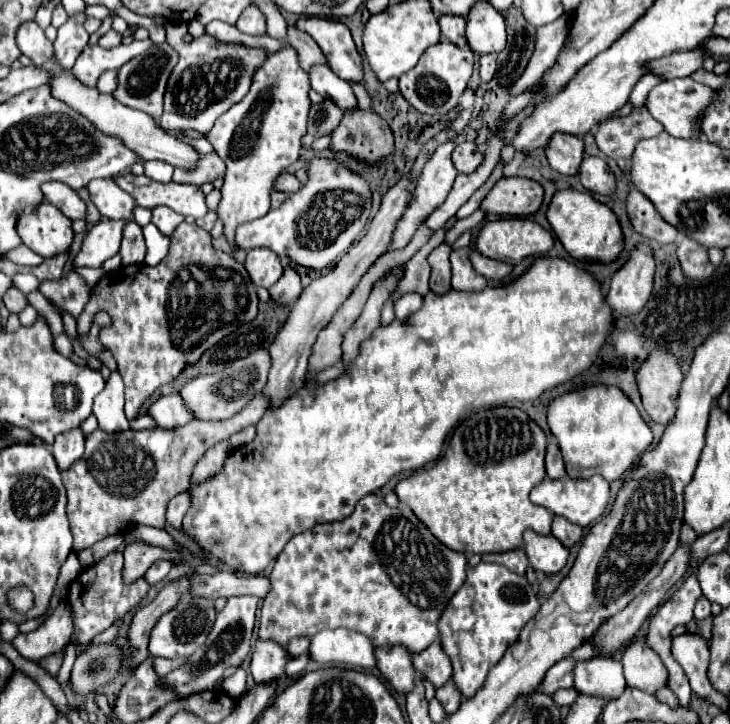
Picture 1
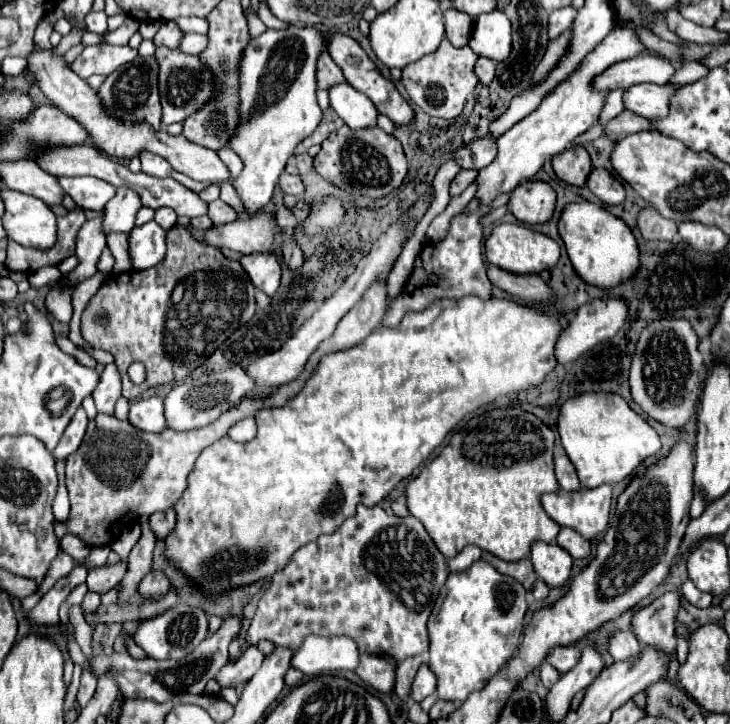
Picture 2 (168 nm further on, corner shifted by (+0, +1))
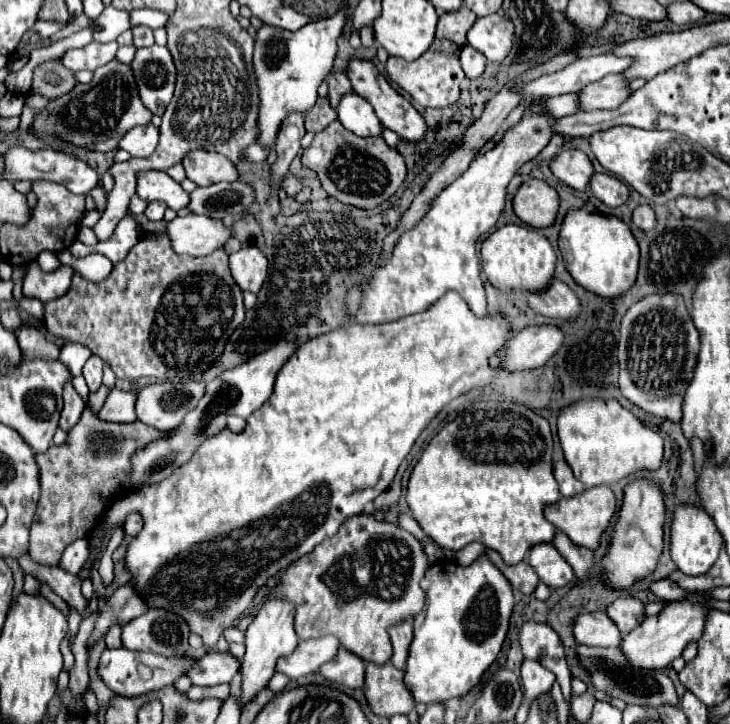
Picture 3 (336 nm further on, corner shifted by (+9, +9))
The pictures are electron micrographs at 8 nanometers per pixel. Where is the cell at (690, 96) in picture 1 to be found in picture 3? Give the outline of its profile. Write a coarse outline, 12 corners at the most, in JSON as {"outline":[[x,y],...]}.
{"outline":[[615,73],[579,91],[583,111],[617,109],[629,81]]}

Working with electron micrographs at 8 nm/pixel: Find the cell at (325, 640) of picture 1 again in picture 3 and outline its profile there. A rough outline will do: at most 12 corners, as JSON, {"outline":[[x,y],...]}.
{"outline":[[333,635],[299,641],[277,661],[289,679],[315,673],[335,657]]}

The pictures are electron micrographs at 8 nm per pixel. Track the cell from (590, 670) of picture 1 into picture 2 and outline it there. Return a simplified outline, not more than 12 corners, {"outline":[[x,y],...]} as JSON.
{"outline":[[578,647],[554,649],[546,657],[560,673],[578,663]]}

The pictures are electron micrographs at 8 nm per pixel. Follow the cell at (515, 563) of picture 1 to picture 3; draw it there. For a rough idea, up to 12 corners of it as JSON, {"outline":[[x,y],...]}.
{"outline":[[495,549],[487,557],[513,589],[533,595],[539,577],[527,561],[505,565]]}

